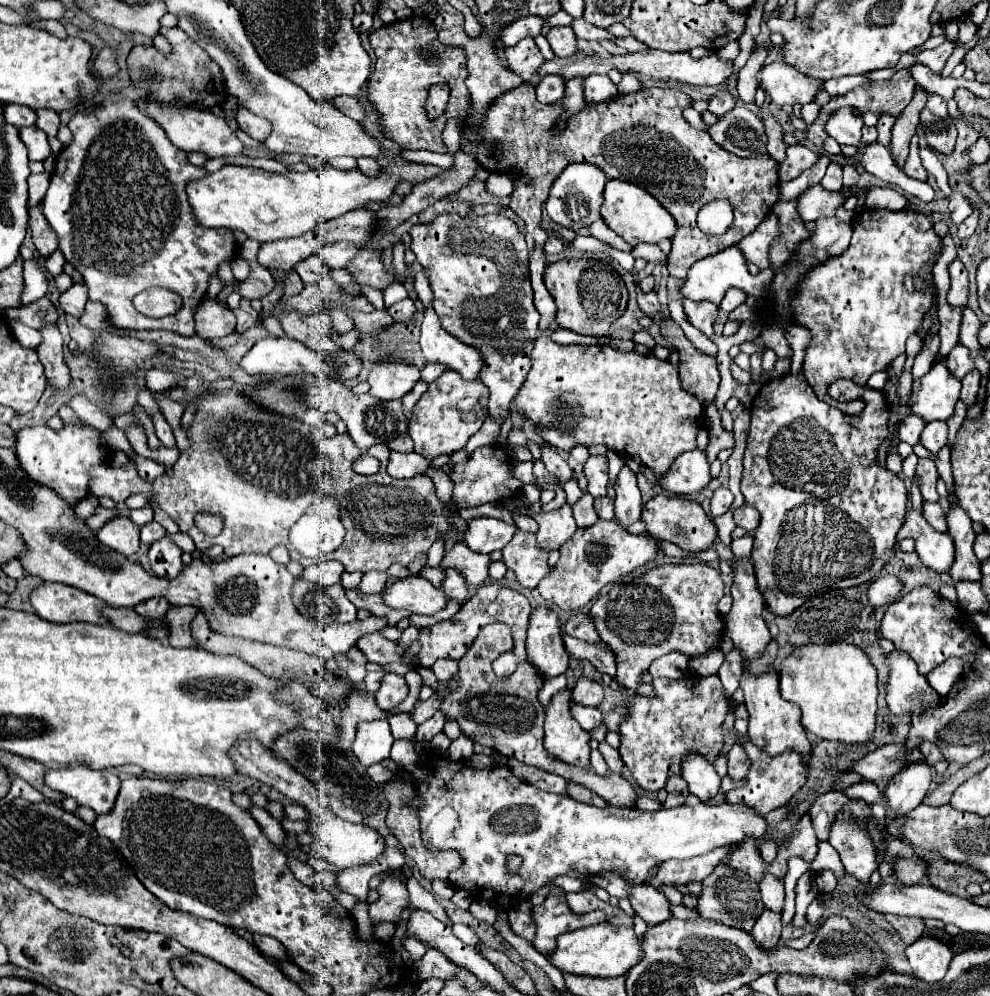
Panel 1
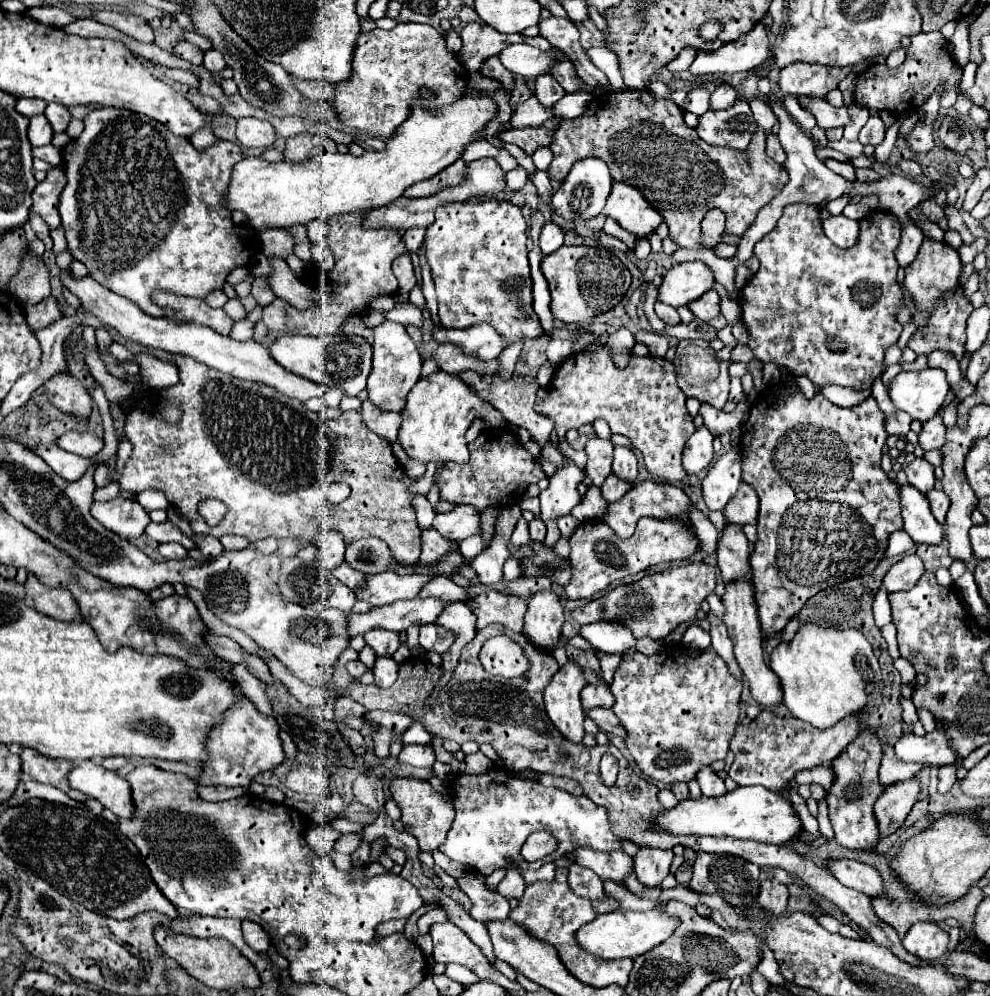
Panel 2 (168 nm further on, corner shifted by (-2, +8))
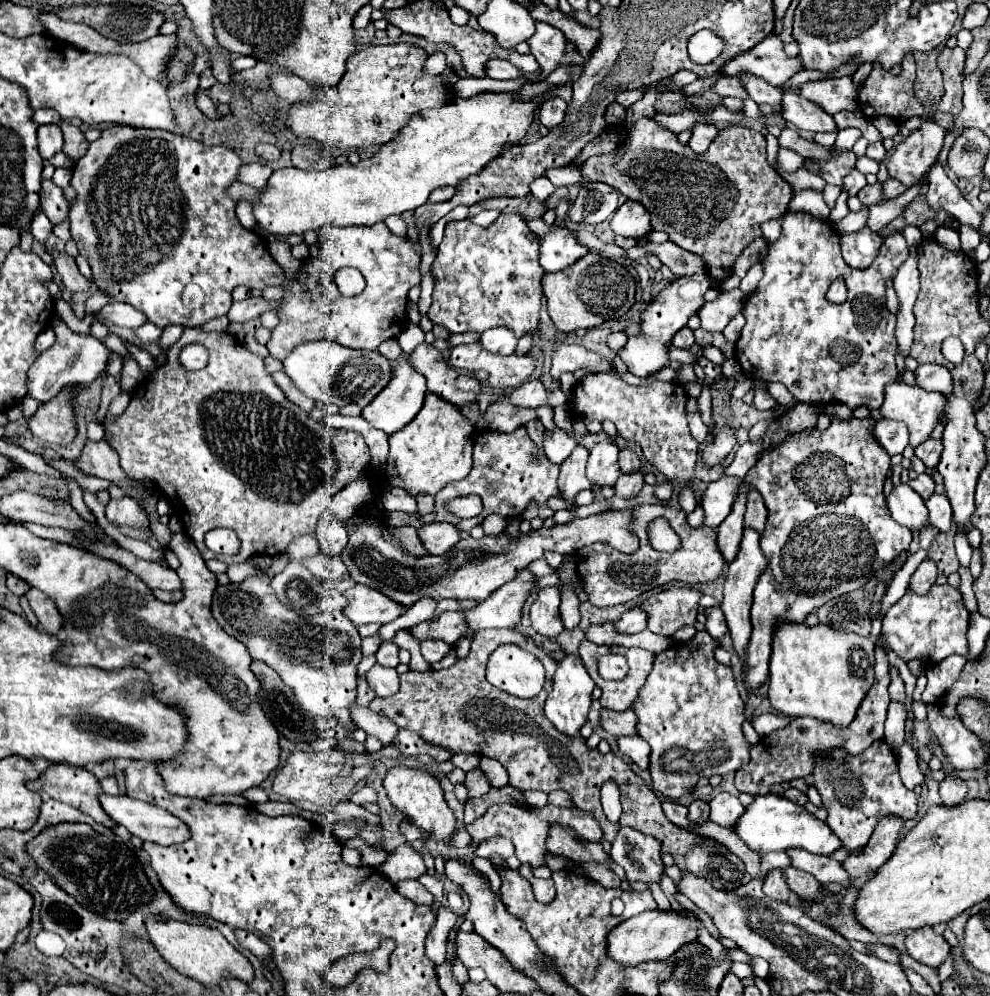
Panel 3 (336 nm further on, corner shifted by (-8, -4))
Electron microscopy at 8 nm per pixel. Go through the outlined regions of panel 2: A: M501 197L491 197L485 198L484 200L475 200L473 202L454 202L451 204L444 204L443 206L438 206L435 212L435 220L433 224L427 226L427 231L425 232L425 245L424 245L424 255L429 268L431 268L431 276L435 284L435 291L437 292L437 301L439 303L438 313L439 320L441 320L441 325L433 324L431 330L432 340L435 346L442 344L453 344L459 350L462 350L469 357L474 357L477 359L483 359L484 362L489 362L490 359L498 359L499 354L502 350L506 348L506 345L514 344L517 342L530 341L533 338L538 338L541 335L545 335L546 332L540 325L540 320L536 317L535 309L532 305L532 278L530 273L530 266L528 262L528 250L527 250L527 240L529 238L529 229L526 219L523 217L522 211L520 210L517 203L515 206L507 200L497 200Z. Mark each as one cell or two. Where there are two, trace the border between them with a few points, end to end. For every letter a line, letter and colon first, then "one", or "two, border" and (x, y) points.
A: two, border (442, 326), (463, 328), (476, 323), (488, 323), (506, 344)

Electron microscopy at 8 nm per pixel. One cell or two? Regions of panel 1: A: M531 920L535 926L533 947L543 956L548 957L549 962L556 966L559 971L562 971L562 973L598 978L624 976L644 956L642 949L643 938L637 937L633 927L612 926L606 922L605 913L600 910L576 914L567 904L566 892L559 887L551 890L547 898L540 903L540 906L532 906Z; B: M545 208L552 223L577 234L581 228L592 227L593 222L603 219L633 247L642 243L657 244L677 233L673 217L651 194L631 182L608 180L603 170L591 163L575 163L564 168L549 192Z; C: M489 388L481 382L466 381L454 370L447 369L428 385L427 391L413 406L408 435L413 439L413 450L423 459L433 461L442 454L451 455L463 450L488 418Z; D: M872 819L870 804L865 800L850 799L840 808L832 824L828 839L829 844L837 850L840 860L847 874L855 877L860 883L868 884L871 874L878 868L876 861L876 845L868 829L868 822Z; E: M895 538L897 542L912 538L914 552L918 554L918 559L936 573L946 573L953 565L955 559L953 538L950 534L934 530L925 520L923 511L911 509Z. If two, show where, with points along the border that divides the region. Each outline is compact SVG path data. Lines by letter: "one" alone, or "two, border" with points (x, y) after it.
A: two, border (605, 922), (602, 921), (561, 933), (556, 938), (556, 947), (549, 957)
B: two, border (608, 180), (603, 189), (603, 201), (599, 209), (602, 218)
C: one
D: one
E: one

